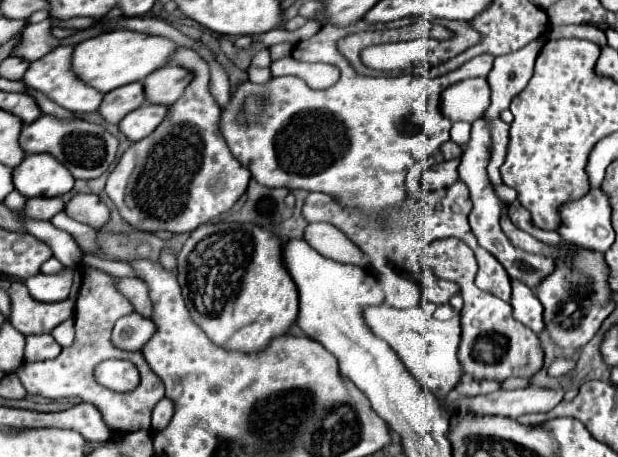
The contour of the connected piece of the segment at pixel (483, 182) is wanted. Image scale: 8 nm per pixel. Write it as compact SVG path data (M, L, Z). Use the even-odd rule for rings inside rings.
M477 119L471 127L471 141L465 147L465 153L461 157L461 165L459 165L459 177L465 179L469 191L471 191L471 201L473 201L473 209L469 213L469 225L479 241L479 245L483 249L487 249L493 257L497 257L497 261L505 267L505 271L509 273L511 279L517 279L521 283L525 283L529 289L537 289L537 285L549 277L555 271L555 261L547 255L541 253L527 253L519 247L515 247L509 237L501 231L499 225L499 213L503 211L503 201L497 199L497 195L493 193L491 181L487 177L487 155L491 153L491 139L487 135L487 123L483 123L483 119Z

